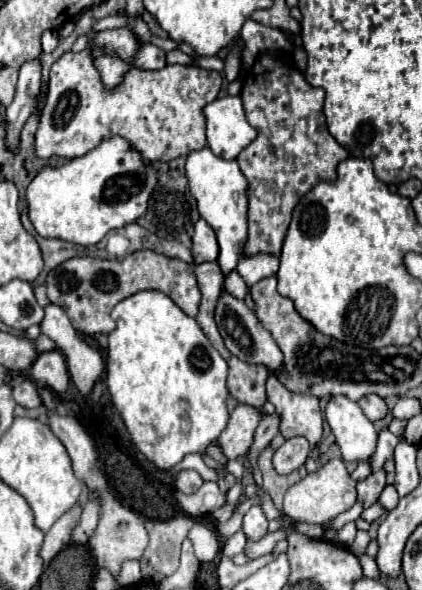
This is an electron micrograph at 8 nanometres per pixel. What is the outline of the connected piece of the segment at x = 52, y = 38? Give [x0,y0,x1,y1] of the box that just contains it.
[41,30,59,52]

